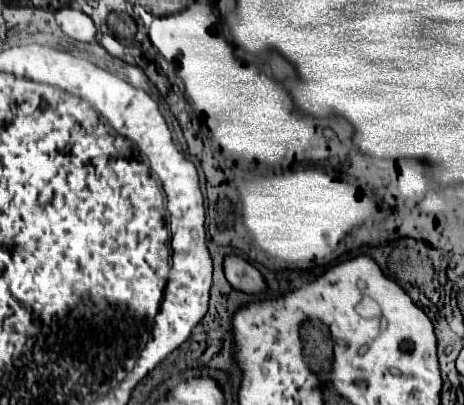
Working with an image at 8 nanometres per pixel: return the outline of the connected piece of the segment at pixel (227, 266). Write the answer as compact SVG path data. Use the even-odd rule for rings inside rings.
M237 254L225 256L223 270L225 270L225 278L229 280L229 284L237 290L243 290L247 294L257 294L267 288L261 272Z

